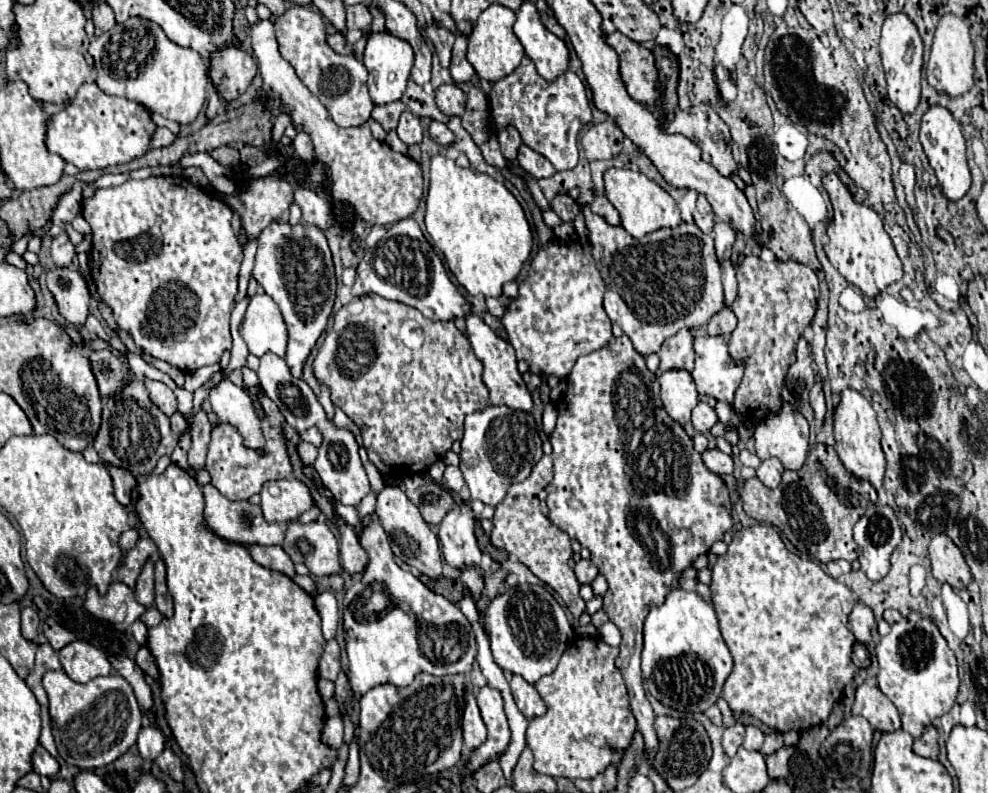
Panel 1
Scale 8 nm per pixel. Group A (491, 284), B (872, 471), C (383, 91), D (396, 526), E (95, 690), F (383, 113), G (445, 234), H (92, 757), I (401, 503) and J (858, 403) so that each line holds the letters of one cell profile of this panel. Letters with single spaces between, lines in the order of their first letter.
A G
B J
C
D I
E H
F

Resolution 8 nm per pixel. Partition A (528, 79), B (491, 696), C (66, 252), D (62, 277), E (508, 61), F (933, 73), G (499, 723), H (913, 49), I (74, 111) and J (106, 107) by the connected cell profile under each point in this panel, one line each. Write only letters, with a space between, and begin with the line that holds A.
A
B G
C
D
E
F
H
I J

